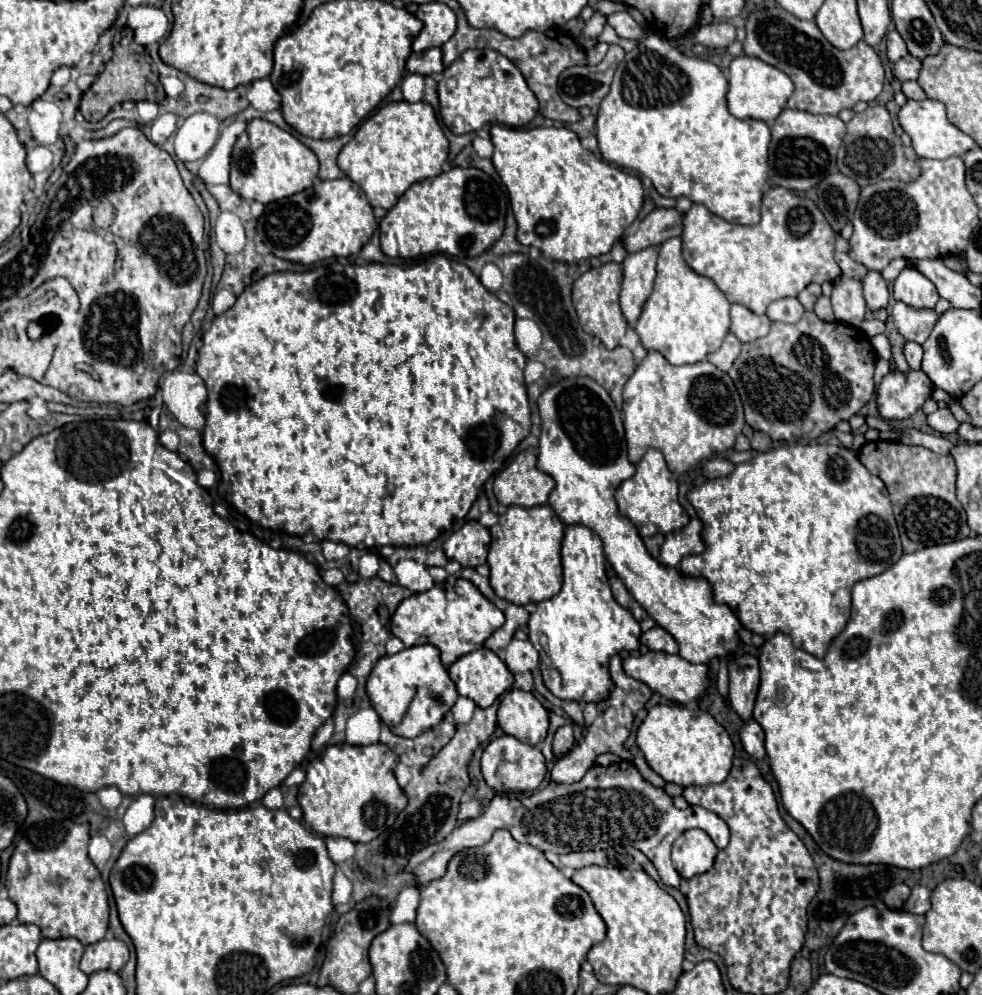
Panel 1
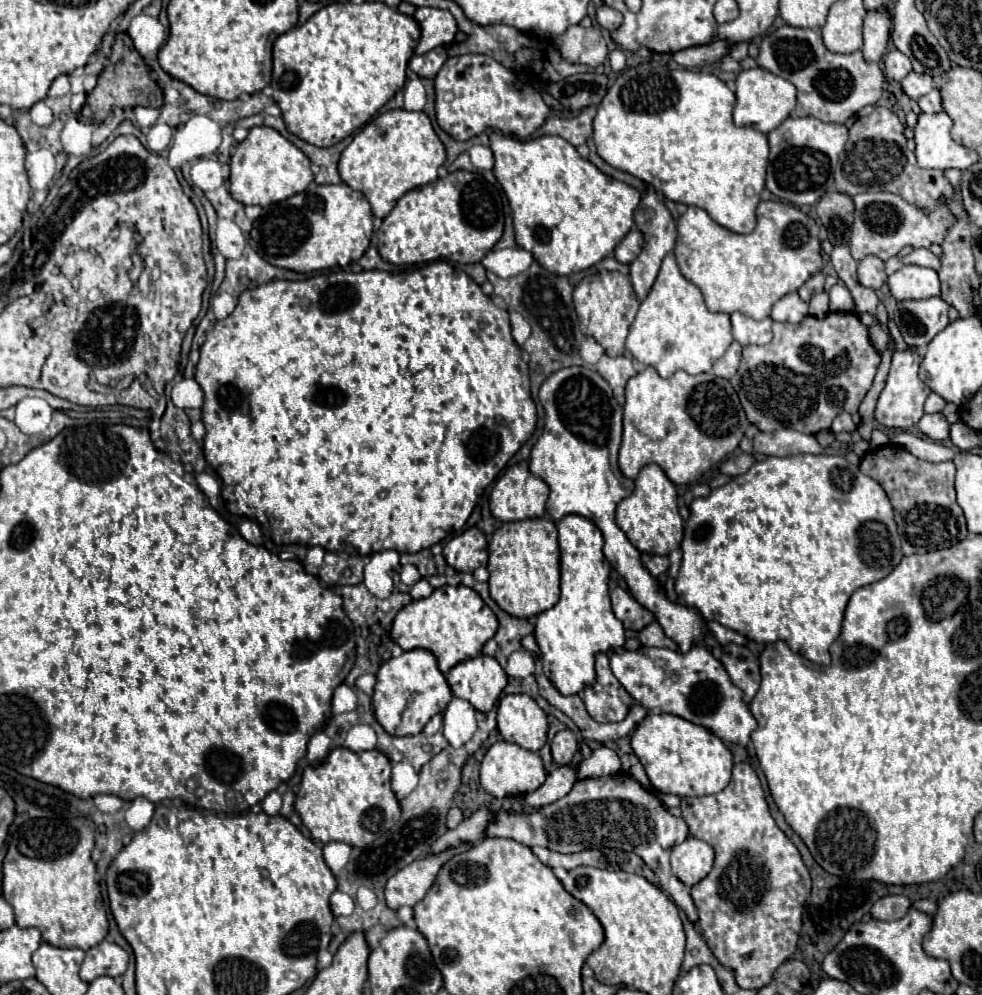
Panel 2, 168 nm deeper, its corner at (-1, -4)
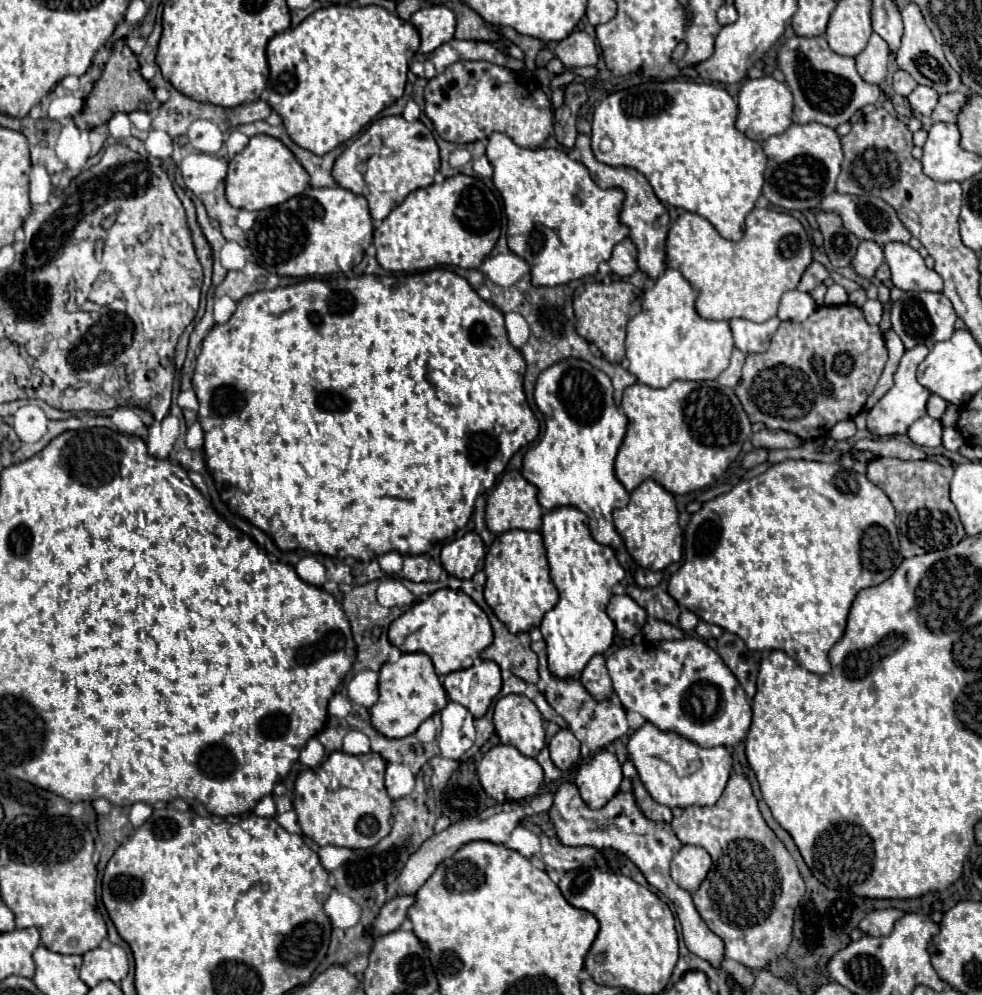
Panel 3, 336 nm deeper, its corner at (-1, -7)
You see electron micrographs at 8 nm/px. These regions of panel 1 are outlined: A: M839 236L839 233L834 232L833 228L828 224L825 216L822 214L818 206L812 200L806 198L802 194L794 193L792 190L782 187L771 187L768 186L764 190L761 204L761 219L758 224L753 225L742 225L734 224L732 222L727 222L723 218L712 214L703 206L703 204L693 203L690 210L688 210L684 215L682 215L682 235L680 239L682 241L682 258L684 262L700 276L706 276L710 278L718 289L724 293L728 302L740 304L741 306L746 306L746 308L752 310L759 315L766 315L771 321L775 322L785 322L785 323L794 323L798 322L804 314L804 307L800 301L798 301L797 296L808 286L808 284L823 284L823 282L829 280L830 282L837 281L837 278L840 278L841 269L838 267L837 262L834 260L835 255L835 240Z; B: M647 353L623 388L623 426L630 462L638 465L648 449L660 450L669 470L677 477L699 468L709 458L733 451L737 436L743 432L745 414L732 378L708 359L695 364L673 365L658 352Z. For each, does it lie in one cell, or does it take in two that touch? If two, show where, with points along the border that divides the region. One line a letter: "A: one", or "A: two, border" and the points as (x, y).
A: two, border (796, 297), (786, 296), (775, 299), (767, 306), (765, 314)
B: one

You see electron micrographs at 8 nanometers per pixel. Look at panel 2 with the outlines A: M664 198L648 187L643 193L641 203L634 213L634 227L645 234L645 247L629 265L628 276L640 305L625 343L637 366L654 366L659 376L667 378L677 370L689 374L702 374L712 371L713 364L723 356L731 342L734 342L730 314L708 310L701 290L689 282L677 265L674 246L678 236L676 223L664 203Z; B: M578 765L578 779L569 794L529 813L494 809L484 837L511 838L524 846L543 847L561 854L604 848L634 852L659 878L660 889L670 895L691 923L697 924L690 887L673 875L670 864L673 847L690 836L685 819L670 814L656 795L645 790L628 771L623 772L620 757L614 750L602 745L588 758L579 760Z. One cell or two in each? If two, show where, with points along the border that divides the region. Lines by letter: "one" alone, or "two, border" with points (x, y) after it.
A: two, border (673, 251), (671, 250), (662, 258), (648, 293), (640, 301)
B: two, border (621, 771), (599, 775), (578, 779)

